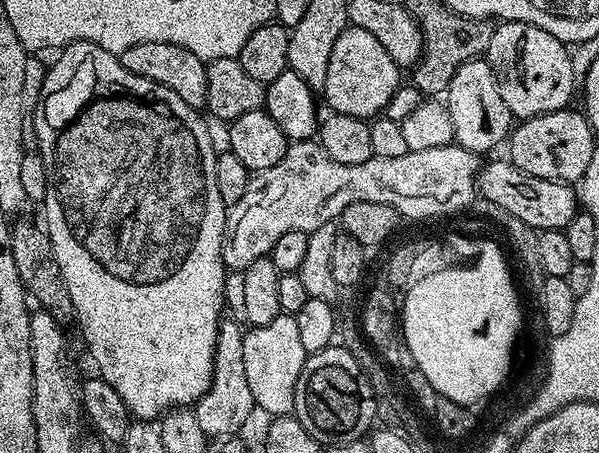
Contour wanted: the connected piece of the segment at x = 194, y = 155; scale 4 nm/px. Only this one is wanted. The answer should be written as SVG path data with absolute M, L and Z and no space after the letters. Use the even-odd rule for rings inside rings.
M76 40L59 49L57 56L60 57L53 64L47 65L40 100L34 109L33 118L38 151L44 159L48 175L46 198L42 201L45 220L43 223L52 243L52 253L58 262L58 270L70 294L75 323L80 323L84 344L88 347L93 362L100 367L99 379L110 382L110 386L118 390L118 398L126 402L129 413L135 419L156 420L173 408L195 405L212 385L216 331L220 329L222 319L220 307L224 304L226 275L222 258L226 205L222 202L222 194L218 194L218 185L214 179L214 162L218 148L217 145L212 145L212 136L197 109L186 106L186 102L182 102L182 98L178 98L174 90L150 78L130 74L130 70L122 66L119 55L102 50L102 46L97 44Z

